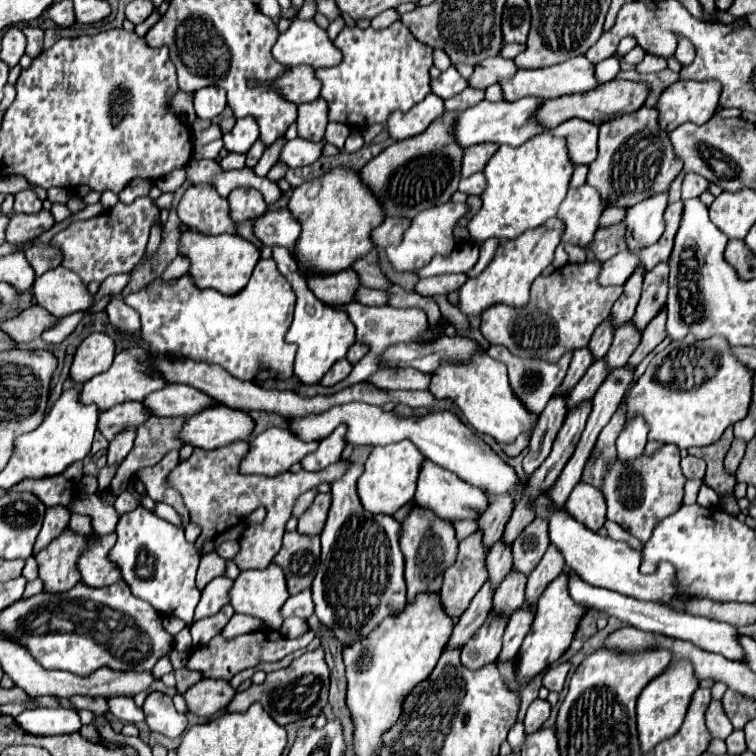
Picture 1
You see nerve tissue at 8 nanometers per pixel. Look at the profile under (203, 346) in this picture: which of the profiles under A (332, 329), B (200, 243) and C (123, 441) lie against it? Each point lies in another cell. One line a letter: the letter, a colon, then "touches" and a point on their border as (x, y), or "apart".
A: touches (292, 311)
B: touches (218, 289)
C: apart

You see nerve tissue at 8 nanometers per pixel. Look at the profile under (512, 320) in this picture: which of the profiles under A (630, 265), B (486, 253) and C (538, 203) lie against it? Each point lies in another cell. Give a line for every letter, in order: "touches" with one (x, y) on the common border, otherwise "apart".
A: touches (604, 285)
B: apart
C: apart

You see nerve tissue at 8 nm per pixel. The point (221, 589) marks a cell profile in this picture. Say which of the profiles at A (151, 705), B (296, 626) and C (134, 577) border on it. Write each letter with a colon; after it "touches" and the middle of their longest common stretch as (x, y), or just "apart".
A: apart
B: apart
C: touches (195, 606)

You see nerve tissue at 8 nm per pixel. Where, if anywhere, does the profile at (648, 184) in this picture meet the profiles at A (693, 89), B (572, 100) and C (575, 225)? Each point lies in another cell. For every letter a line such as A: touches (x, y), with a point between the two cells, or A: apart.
A: touches (658, 120)
B: touches (621, 114)
C: touches (597, 191)

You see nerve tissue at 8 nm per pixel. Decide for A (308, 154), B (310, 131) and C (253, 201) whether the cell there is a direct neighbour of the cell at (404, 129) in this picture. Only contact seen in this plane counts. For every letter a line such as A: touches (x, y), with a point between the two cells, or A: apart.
A: apart
B: apart
C: apart

